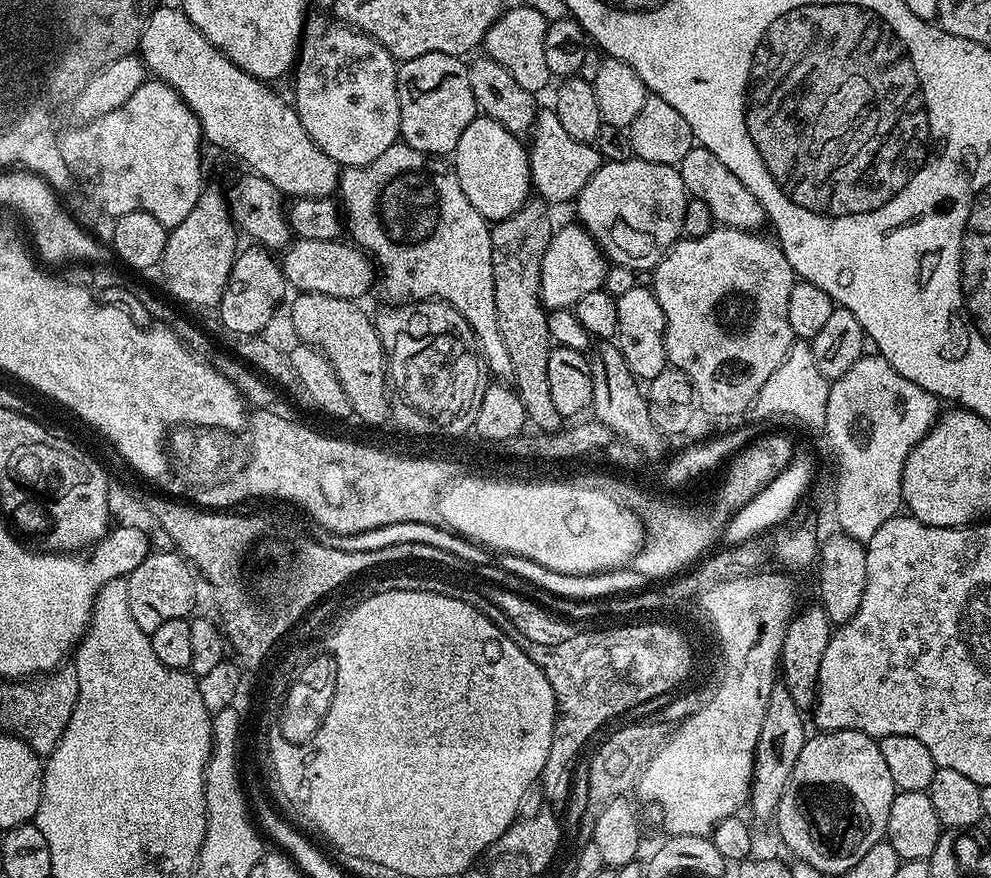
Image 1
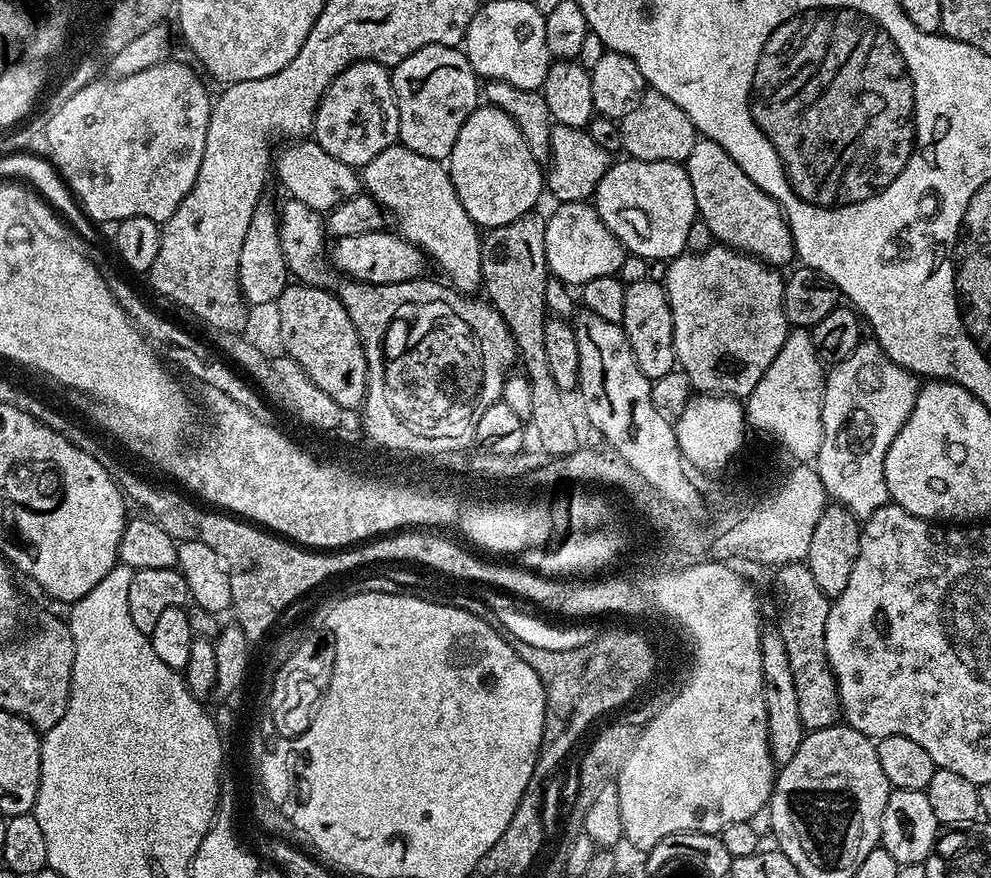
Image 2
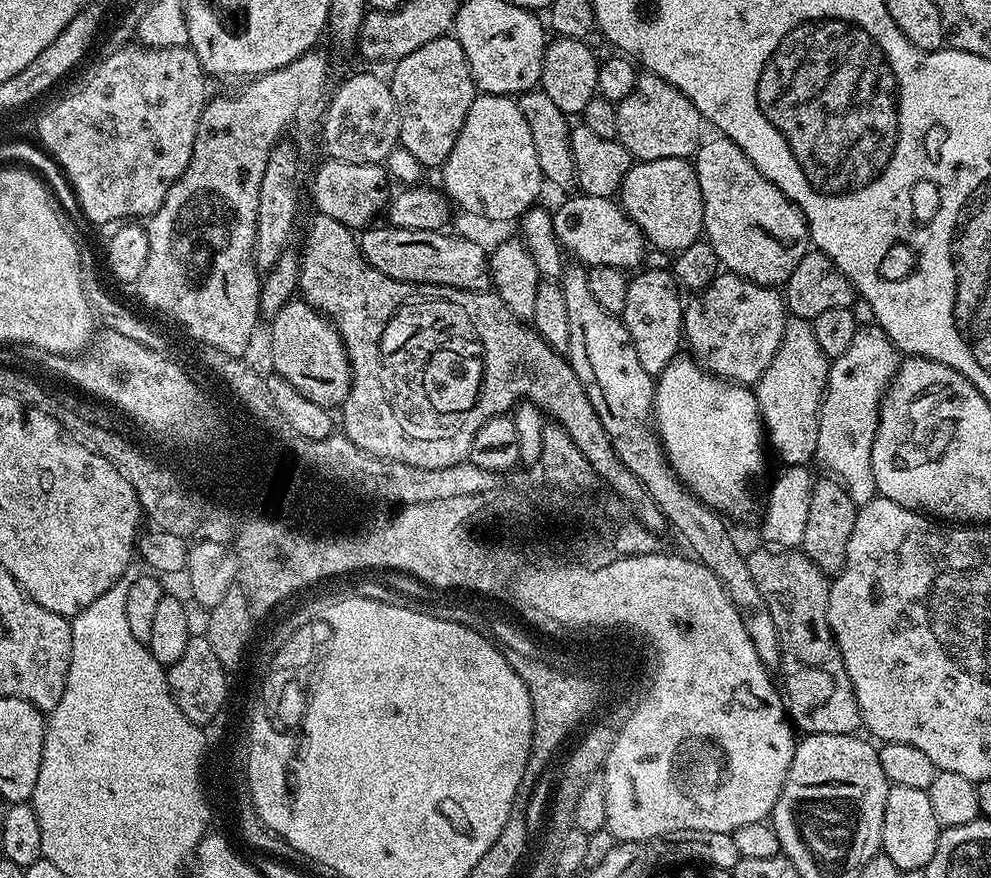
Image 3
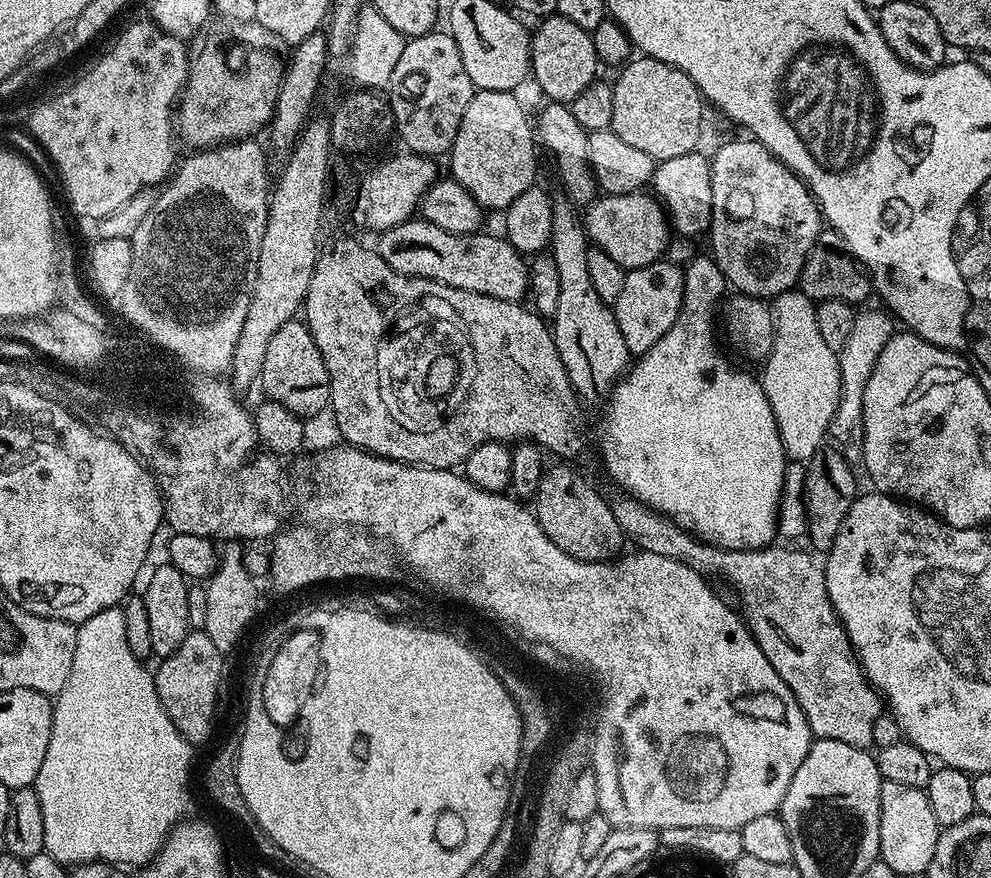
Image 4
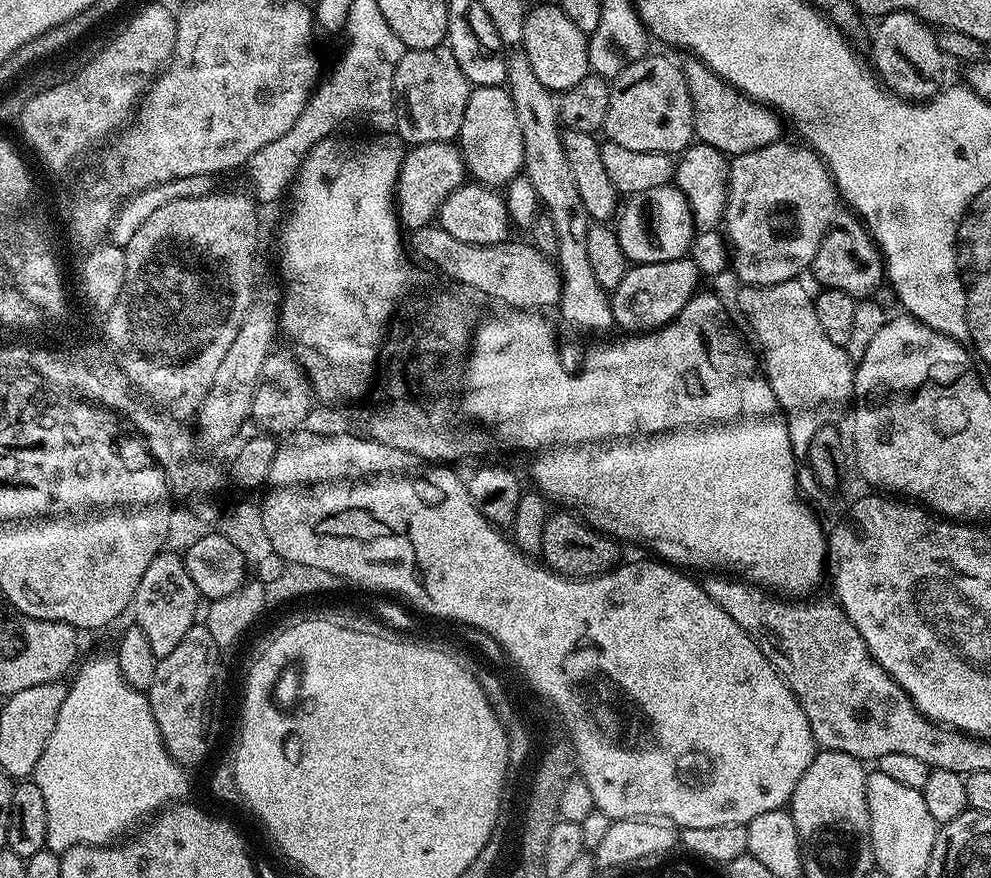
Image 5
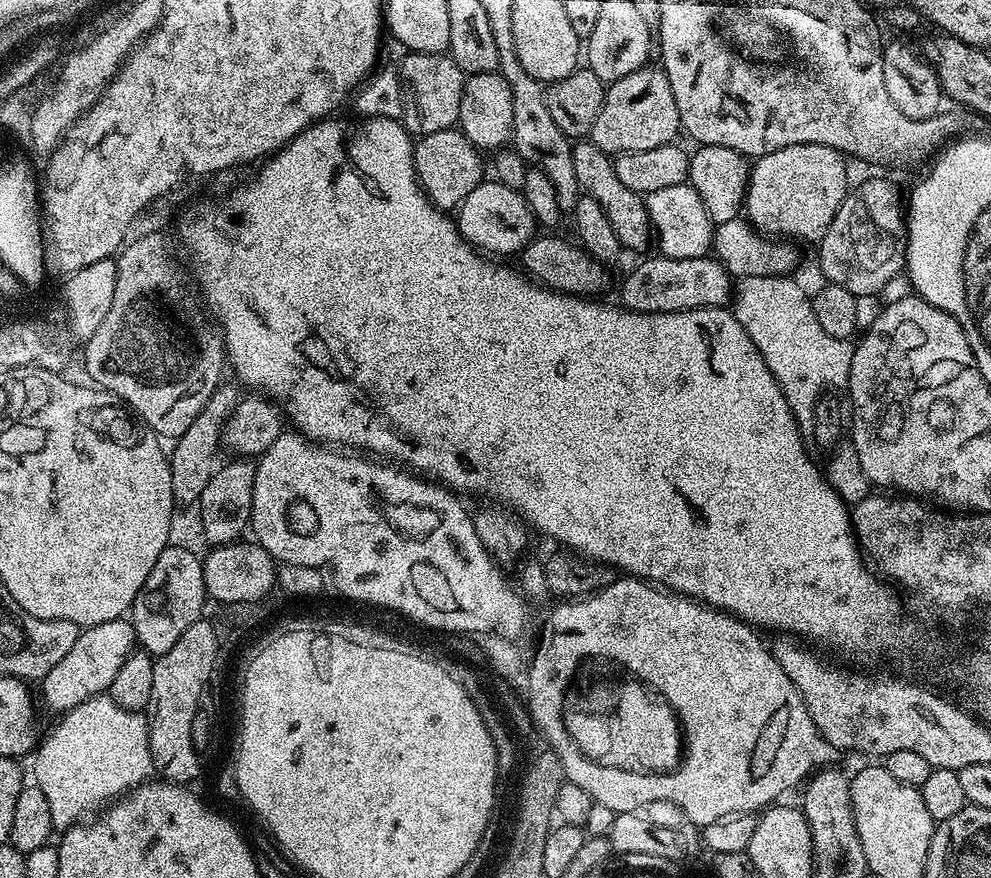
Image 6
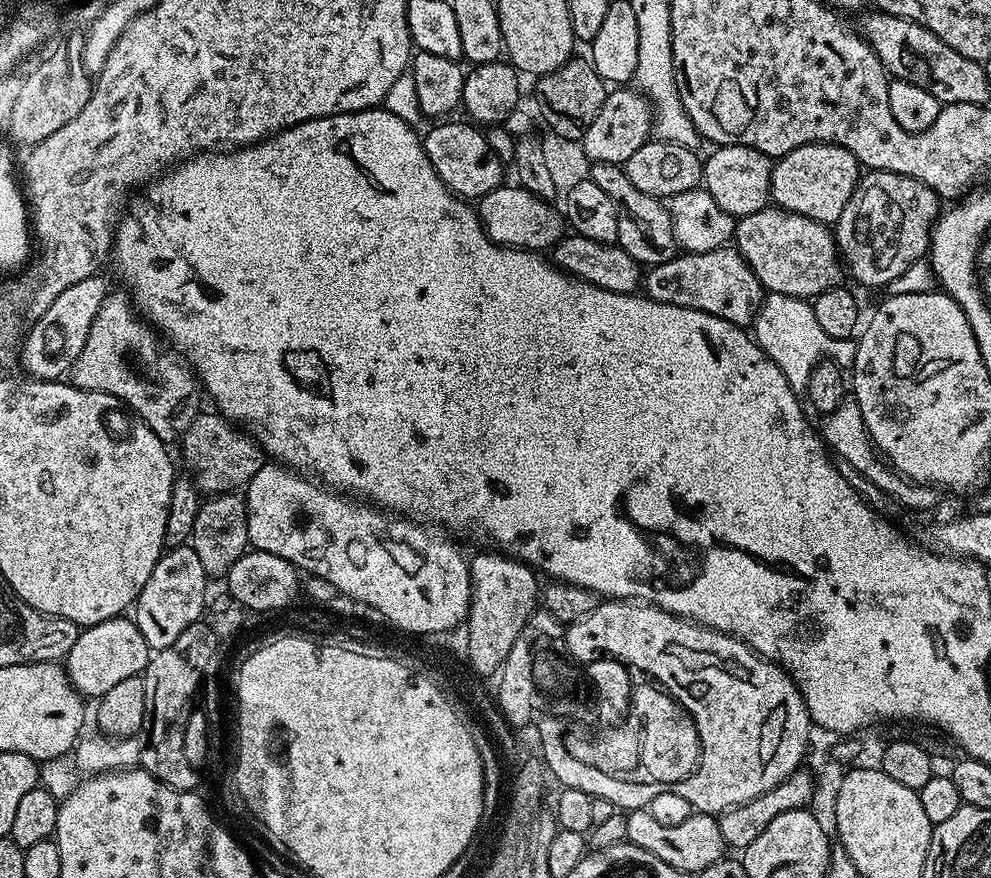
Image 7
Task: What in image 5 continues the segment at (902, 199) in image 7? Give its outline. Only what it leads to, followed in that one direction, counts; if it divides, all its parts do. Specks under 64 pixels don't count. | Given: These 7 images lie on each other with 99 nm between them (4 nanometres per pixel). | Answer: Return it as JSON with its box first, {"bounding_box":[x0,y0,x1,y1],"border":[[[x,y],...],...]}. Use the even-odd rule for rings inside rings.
{"bounding_box":[810,214,886,298],"border":[[[855,214],[837,215],[835,226],[828,229],[818,246],[818,254],[814,254],[810,276],[817,280],[820,288],[846,290],[846,294],[857,298],[867,297],[886,280],[884,258],[880,255],[880,247],[868,235],[864,221]]]}

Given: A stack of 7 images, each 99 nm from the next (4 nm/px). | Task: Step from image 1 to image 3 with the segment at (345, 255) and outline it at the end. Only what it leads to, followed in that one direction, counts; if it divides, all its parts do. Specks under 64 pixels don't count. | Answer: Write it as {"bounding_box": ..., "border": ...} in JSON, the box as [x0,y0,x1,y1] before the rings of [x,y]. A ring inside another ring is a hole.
{"bounding_box":[359,226,490,292],"border":[[[391,226],[369,227],[359,233],[360,252],[374,270],[403,284],[440,284],[443,288],[463,288],[470,292],[490,284],[490,256],[480,244],[464,236],[447,236],[447,231],[402,230]]]}

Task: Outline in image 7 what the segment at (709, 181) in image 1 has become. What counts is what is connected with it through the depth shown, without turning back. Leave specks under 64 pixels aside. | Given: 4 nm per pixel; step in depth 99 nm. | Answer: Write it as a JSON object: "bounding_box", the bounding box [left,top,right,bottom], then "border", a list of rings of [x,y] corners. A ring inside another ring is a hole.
{"bounding_box":[770,144,862,226],"border":[[[803,144],[773,163],[770,200],[777,208],[832,226],[846,210],[861,175],[862,166],[850,150],[837,144]]]}

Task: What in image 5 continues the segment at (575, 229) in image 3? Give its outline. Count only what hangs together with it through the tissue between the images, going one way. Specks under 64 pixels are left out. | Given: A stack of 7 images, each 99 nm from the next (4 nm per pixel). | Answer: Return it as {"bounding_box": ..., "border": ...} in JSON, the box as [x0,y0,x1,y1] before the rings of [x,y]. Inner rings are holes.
{"bounding_box":[614,183,698,264],"border":[[[675,183],[667,184],[666,186],[654,186],[654,190],[642,190],[642,194],[627,197],[619,205],[614,227],[618,242],[622,246],[622,254],[632,264],[683,260],[689,255],[693,236],[698,231],[696,223],[692,221],[690,206],[686,202],[682,190],[676,187]]]}

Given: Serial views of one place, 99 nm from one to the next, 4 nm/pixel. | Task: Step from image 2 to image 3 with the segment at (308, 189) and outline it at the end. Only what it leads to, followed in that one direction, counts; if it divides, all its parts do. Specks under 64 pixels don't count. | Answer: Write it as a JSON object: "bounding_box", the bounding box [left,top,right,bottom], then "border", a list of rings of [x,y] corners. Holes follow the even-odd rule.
{"bounding_box":[312,158,390,229],"border":[[[331,158],[325,161],[325,164],[317,166],[312,176],[312,204],[316,207],[315,211],[326,218],[334,218],[334,222],[342,222],[347,228],[367,229],[375,221],[372,219],[385,211],[390,199],[390,192],[384,189],[390,184],[387,171],[378,164],[355,164]]]}

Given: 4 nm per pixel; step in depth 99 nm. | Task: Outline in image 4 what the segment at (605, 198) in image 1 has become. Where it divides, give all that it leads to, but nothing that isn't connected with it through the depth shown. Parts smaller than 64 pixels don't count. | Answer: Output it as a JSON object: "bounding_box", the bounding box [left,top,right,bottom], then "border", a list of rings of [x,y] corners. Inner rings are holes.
{"bounding_box":[651,150,712,238],"border":[[[697,150],[681,154],[679,158],[661,160],[656,165],[656,173],[652,175],[651,191],[657,200],[664,205],[671,227],[677,237],[700,238],[712,226],[712,191],[710,190],[709,157]]]}

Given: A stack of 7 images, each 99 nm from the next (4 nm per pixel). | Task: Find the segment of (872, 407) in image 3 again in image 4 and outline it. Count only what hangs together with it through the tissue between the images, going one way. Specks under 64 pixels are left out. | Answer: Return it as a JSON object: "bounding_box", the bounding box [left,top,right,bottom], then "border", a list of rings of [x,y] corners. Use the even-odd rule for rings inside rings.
{"bounding_box":[830,310,894,462],"border":[[[860,310],[854,318],[854,326],[846,346],[839,352],[840,357],[840,401],[832,419],[830,440],[843,452],[849,462],[861,459],[864,450],[864,415],[862,414],[862,396],[874,366],[878,362],[878,354],[890,342],[894,334],[894,320],[887,311]]]}

